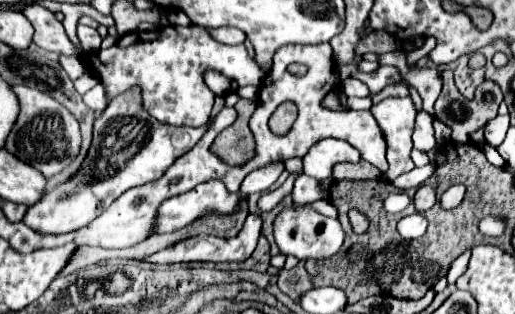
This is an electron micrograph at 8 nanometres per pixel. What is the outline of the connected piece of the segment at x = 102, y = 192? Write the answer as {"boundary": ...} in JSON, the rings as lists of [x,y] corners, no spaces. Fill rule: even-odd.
{"boundary":[[[128,89],[126,93],[114,97],[102,115],[94,121],[94,139],[78,173],[74,173],[68,181],[58,183],[54,189],[48,189],[40,201],[28,207],[24,223],[42,233],[66,233],[88,225],[124,191],[160,179],[166,169],[180,155],[190,151],[190,147],[194,147],[194,143],[206,131],[206,125],[174,127],[158,123],[142,107],[140,89]],[[112,163],[116,165],[116,171],[112,171]]]}

